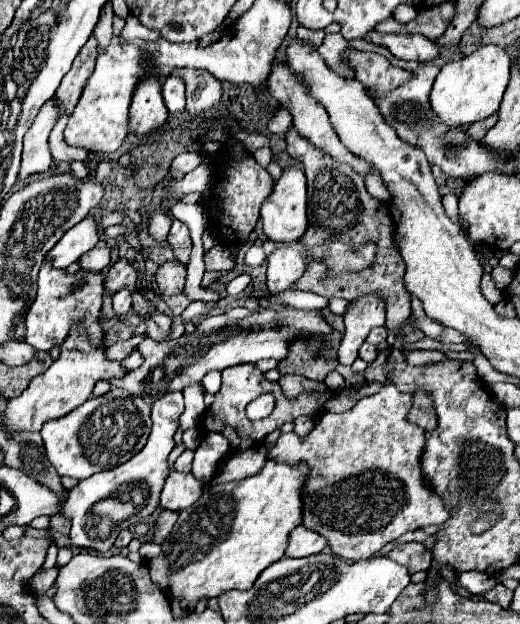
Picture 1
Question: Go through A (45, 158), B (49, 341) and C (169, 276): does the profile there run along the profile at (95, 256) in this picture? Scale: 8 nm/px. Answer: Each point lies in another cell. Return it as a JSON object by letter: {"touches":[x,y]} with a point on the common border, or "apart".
{"A":"apart","B":{"touches":[90,271]},"C":"apart"}

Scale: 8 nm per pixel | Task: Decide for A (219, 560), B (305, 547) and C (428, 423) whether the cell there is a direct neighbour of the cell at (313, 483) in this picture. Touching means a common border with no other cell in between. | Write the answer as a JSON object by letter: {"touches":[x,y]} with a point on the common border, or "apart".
{"A":{"touches":[302,484]},"B":{"touches":[316,533]},"C":{"touches":[410,421]}}

